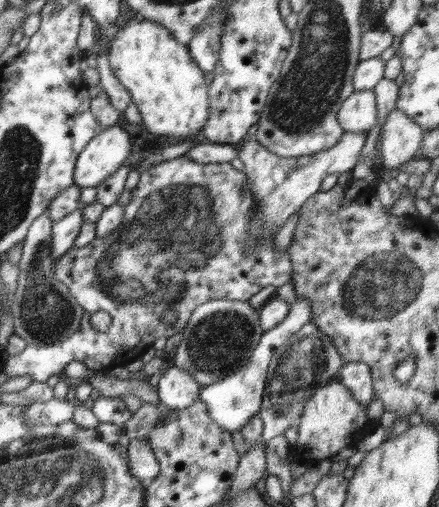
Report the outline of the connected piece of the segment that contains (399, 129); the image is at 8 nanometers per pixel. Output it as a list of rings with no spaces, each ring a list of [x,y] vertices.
[[[395,108],[389,112],[385,124],[381,126],[377,150],[385,168],[398,170],[402,164],[413,159],[420,149],[423,135],[423,130],[401,110]]]

